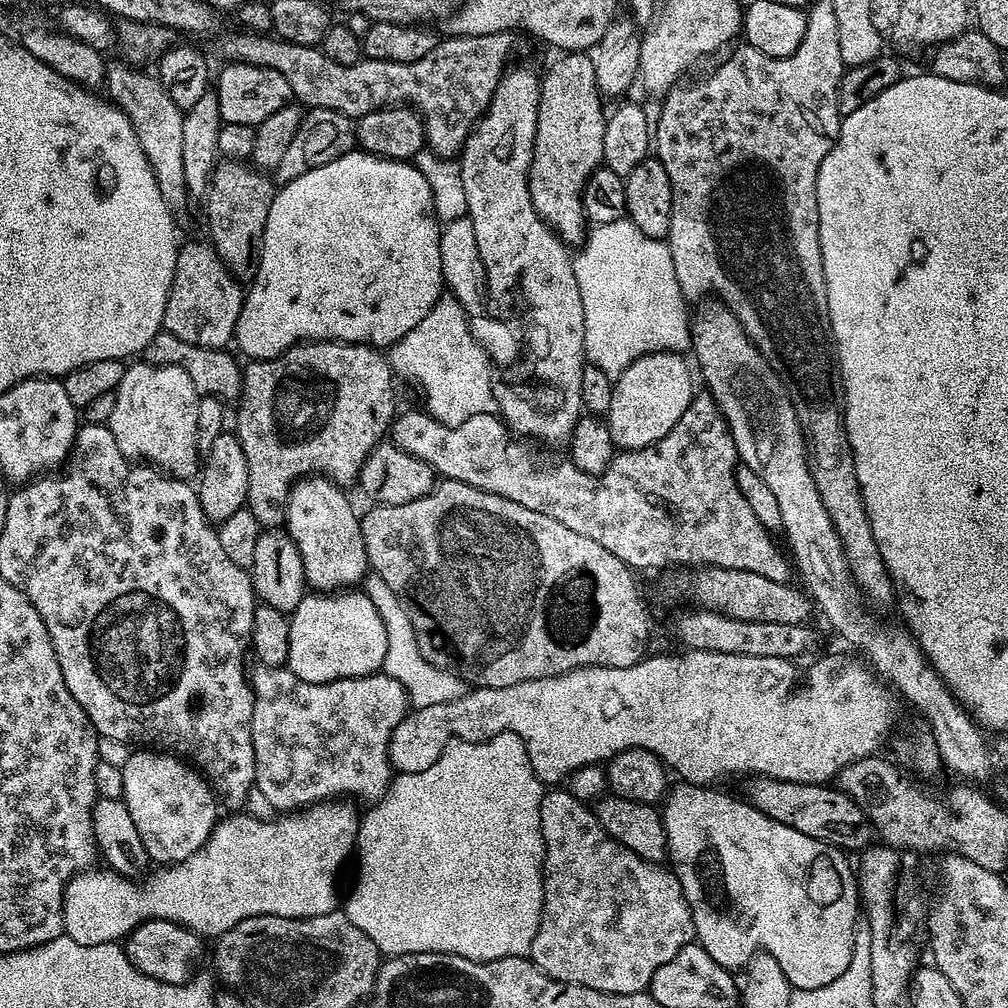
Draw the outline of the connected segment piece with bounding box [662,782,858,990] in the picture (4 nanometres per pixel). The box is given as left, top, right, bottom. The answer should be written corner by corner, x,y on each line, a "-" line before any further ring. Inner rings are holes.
680,782
677,785
677,788
675,785
662,801
664,833
668,839
667,859
669,861
672,860
672,864
670,863
671,871
674,873
677,882
682,886
684,900
688,903
690,914
693,918
696,918
694,919
694,926
700,926
696,932
695,939
706,950
706,954
716,952
716,956
720,956
720,964
723,968
729,970
737,970
736,968
738,968
740,970
745,967
753,953
763,950
778,960
782,973
786,974
786,978
792,984
793,989
814,990
818,986
826,986
826,982
834,982
834,978
838,978
838,974
842,974
842,970
846,970
846,966
850,966
852,931
856,928
858,919
858,876
854,871
853,865
852,868
848,865
847,858
849,859
849,857
841,849
835,848
833,844
815,840
806,834
798,834
798,830
790,830
790,826
782,826
782,822
774,822
774,818
759,812
754,805
748,803
747,799
724,800
723,794
716,792
720,790
705,791
701,785
689,784
687,782
-
716,816
728,816
728,824
732,824
732,828
716,828
-
720,832
740,832
740,868
744,868
744,872
740,872
740,888
732,888
732,892
736,892
736,908
740,908
740,916
736,916
736,920
728,920
728,916
716,916
716,912
714,912
707,917
707,920
703,920
700,917
703,917
705,913
709,914
712,908
710,908
708,900
696,900
696,876
692,876
692,868
688,868
688,864
692,864
692,856
696,856
696,852
700,852
700,848
704,848
704,844
708,844
708,840
716,840
716,836
720,836

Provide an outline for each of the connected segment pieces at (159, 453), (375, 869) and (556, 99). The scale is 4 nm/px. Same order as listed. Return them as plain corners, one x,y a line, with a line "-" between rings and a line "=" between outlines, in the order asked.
136,363
133,368
132,365
125,367
122,382
115,390
114,414
110,414
107,422
109,430
114,434
114,442
118,442
118,450
122,450
124,456
139,458
151,464
153,468
176,477
177,480
191,481
202,464
202,456
197,452
195,444
195,427
201,393
197,392
190,374
186,374
181,368
=
503,732
481,744
453,740
442,750
438,762
421,772
402,772
388,785
388,792
375,801
360,821
358,837
358,860
356,881
352,893
347,893
342,904
344,915
376,944
376,949
391,958
411,952
445,952
471,960
497,960
511,956
528,956
532,950
534,934
538,934
538,922
542,918
544,905
544,839
540,825
540,807
546,788
534,774
526,746
522,738
513,732
=
570,52
557,55
557,60
548,68
548,73
543,73
540,82
540,101
538,102
538,126
536,127
536,137
534,138
534,154
532,155
532,165
528,171
528,185
530,186
530,202
534,210
540,215
541,220
557,233
560,239
568,246
579,246
586,239
586,219
583,208
583,192
587,186
589,178
595,174
596,170
603,165
604,151
602,150
602,138
604,137
604,121
606,119
606,108
600,105
602,95
599,86
595,82
595,62
591,55
583,52

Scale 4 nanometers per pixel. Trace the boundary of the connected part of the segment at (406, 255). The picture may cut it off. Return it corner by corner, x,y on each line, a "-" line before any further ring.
363,150
345,152
334,158
334,162
326,162
326,166
318,166
291,182
283,185
273,195
270,214
266,218
264,241
260,244
260,254
256,262
256,274
247,289
244,305
238,314
236,323
235,347
240,347
248,355
249,361
273,360
288,348
305,342
317,340
335,340
342,344
367,344
377,350
387,350
396,344
430,310
440,301
445,291
442,278
442,254
440,253
440,230
436,207
432,204
432,191
426,178
415,163
407,160
387,160
384,157
372,156

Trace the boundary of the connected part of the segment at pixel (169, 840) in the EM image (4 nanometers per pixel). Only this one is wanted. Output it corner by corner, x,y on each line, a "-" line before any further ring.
136,750
129,753
122,770
122,801
153,863
171,866
203,848
218,822
218,800
193,765
160,750

